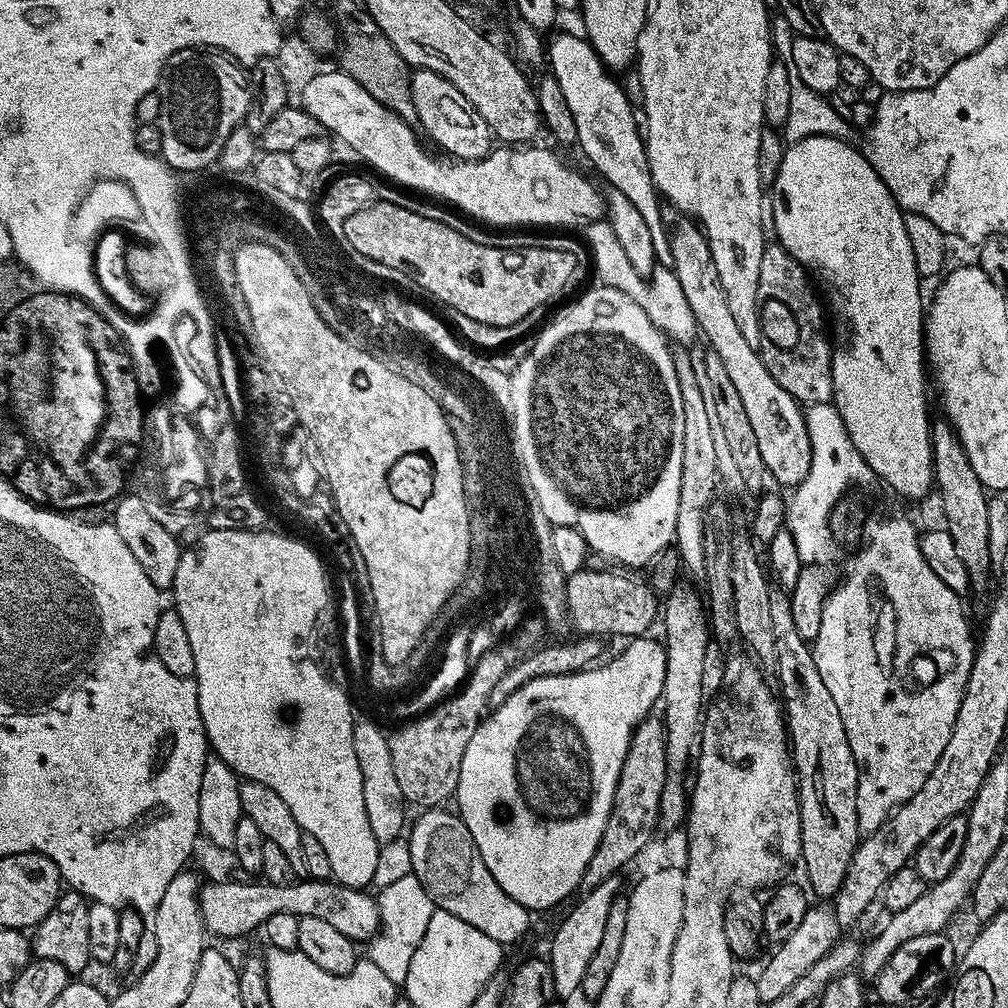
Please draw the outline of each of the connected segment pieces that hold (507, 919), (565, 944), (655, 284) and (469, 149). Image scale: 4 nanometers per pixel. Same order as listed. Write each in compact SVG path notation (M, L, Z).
M426 810L421 811L424 820L416 816L411 828L416 831L416 840L407 837L412 855L412 871L422 882L422 886L430 894L432 903L442 910L450 910L454 918L462 918L462 922L470 922L482 934L494 938L494 942L511 946L528 932L529 909L523 908L490 874L486 862L482 862L482 854L455 811L448 810L444 816L430 816Z
M611 876L598 886L587 889L583 893L585 896L565 914L564 921L557 926L556 933L552 936L552 945L546 953L548 965L554 974L554 990L557 997L572 995L575 997L579 993L582 977L586 975L586 965L598 951L606 927L606 918L610 915L610 906L621 895L618 881L616 876Z
M607 219L593 220L583 232L589 246L592 247L592 260L596 263L601 285L622 290L622 294L638 302L638 306L646 310L646 318L650 318L650 322L654 322L656 329L664 333L665 337L675 341L674 339L688 340L692 335L694 337L697 335L694 310L690 310L690 302L686 302L686 294L682 294L682 286L671 267L657 267L650 278L640 276L638 270L634 270L630 258L626 258L618 238L614 238L614 230L608 225Z
M425 68L412 72L412 96L415 115L428 123L432 140L449 157L457 160L483 160L494 147L492 128L470 106L468 99L448 80Z

